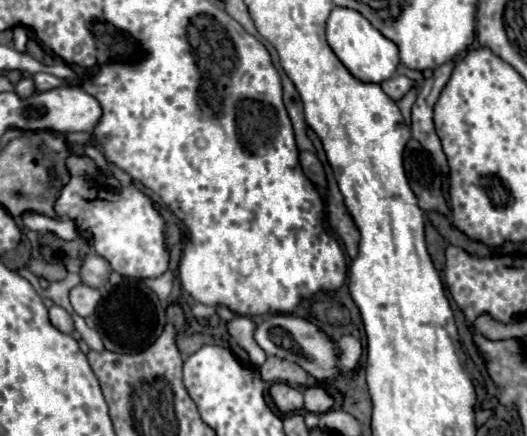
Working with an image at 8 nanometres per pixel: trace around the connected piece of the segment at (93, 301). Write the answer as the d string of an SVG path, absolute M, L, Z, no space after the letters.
M80 283L80 285L70 289L70 303L80 317L92 315L98 301L100 301L100 291L94 289L94 287L88 287L88 285Z

